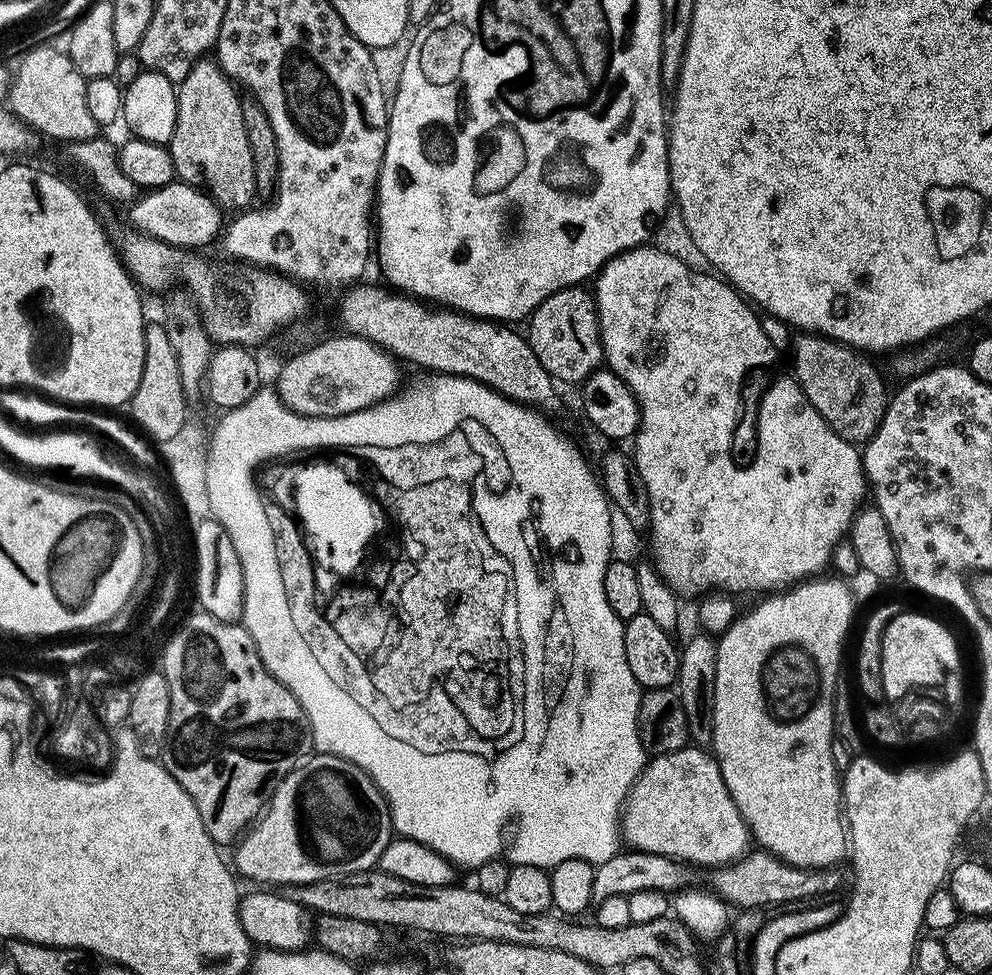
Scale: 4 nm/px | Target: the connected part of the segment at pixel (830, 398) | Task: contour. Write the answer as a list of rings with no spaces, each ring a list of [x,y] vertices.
[[[800,334],[791,343],[790,356],[792,356],[792,368],[794,379],[804,391],[804,397],[822,414],[822,418],[848,444],[863,446],[868,439],[878,430],[878,426],[884,421],[884,412],[888,409],[890,399],[889,389],[884,389],[884,382],[880,378],[880,372],[871,364],[865,353],[849,348],[846,344],[839,344],[828,336],[815,334]]]

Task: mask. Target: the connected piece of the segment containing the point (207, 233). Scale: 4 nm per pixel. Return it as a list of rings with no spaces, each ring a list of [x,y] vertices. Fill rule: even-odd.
[[[173,182],[145,191],[131,202],[127,211],[135,231],[146,232],[162,242],[185,250],[200,250],[203,244],[210,243],[212,239],[213,243],[226,224],[225,213],[216,201],[200,189],[183,182]]]

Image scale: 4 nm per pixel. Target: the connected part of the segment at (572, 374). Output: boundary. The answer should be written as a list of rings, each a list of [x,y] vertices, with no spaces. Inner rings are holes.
[[[587,287],[564,288],[546,298],[533,310],[527,321],[528,345],[534,350],[538,362],[549,376],[557,381],[565,380],[573,386],[579,385],[601,367],[604,360],[604,344],[600,341],[600,318],[596,314],[596,301]]]

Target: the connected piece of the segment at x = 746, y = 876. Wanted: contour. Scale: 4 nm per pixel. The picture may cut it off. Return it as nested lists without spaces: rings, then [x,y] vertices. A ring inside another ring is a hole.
[[[752,850],[733,860],[727,866],[716,866],[711,869],[711,891],[729,905],[737,904],[740,908],[764,908],[767,904],[788,906],[791,900],[812,900],[815,896],[828,896],[836,892],[844,876],[839,867],[830,868],[796,868],[772,852]]]

